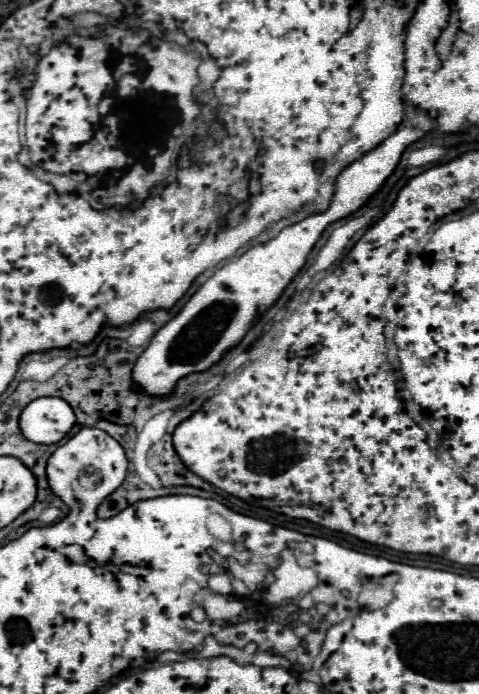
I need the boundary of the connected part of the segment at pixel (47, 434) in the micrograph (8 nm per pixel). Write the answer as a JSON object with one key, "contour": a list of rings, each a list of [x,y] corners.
{"contour":[[[36,398],[20,414],[22,434],[36,444],[56,444],[74,426],[74,412],[62,398]]]}

